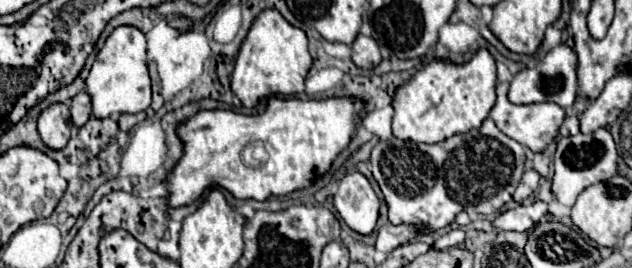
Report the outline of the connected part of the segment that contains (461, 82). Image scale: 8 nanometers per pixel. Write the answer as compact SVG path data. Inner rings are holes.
M480 48L468 62L456 64L434 58L392 94L392 130L400 140L434 144L452 134L478 128L496 102L496 64L486 48Z

